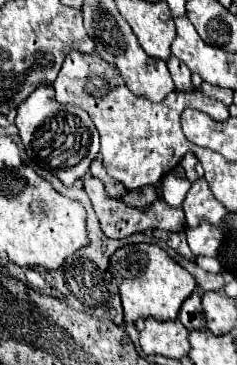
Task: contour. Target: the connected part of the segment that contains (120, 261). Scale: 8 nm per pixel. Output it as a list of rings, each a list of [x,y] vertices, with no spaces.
[[[138,243],[116,249],[110,257],[108,269],[120,289],[126,323],[136,323],[138,319],[148,317],[154,317],[156,321],[176,319],[180,305],[196,289],[194,277],[184,267],[180,267],[162,247],[152,243]]]

